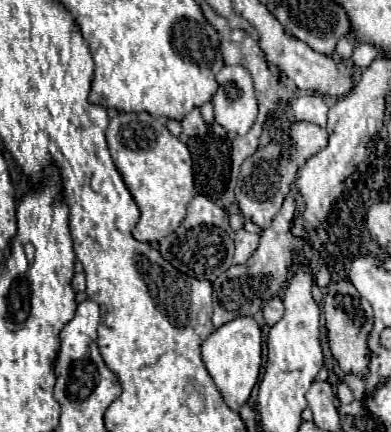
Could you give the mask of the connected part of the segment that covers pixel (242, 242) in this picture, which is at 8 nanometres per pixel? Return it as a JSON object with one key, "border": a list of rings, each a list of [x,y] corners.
{"border":[[[238,230],[236,238],[234,238],[234,244],[236,244],[234,264],[244,264],[254,254],[254,250],[258,248],[258,240],[260,240],[258,234],[252,234],[252,232],[246,232],[246,230]]]}

